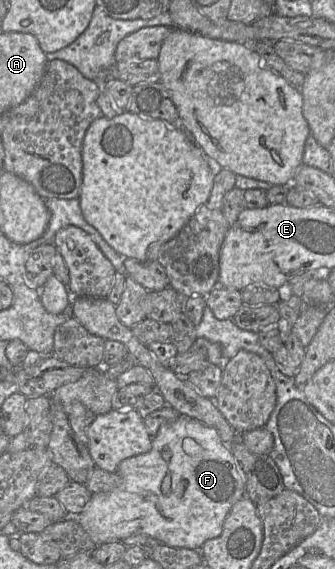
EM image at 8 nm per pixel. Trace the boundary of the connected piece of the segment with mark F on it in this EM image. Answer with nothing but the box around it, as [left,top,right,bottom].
[75,415,246,550]

